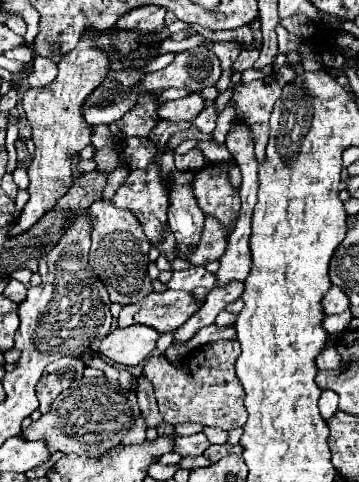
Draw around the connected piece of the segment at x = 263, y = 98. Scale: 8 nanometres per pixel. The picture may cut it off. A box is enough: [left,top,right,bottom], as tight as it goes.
[232,66,296,162]

